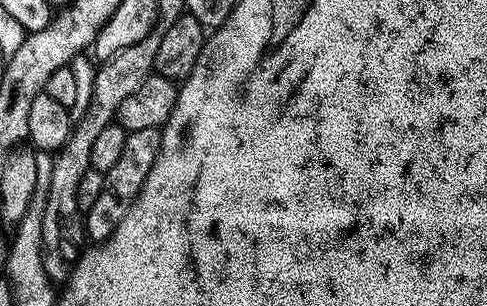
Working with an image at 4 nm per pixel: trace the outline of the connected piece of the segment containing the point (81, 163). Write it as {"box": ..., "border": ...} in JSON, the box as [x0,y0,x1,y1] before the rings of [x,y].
{"box":[42,27,164,285],"border":[[[157,27],[146,35],[134,47],[126,47],[118,51],[109,61],[103,62],[97,68],[92,98],[88,110],[80,118],[80,123],[71,130],[64,148],[51,158],[52,170],[47,170],[48,194],[42,197],[44,206],[42,221],[43,239],[43,270],[53,284],[62,285],[70,279],[76,264],[80,260],[81,247],[87,238],[87,229],[84,226],[84,211],[78,207],[78,183],[82,183],[82,175],[92,168],[90,163],[90,147],[94,147],[94,139],[117,120],[122,103],[146,83],[148,77],[153,76],[156,68],[158,47],[162,44],[164,29]]]}

